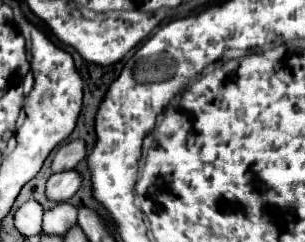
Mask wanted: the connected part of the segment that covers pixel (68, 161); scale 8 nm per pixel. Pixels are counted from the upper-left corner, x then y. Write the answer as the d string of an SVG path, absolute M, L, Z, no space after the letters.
M71 140L67 144L63 144L53 160L51 160L51 170L53 172L65 172L65 170L73 170L83 158L85 158L87 150L85 150L85 142L83 140Z

